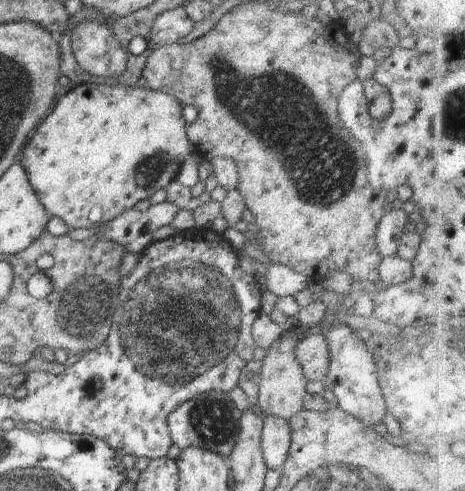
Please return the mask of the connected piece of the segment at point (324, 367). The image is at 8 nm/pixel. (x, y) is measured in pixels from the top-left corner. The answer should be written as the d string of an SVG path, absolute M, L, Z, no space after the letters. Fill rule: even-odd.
M314 329L296 345L295 357L307 382L323 381L329 371L329 348L324 335Z

